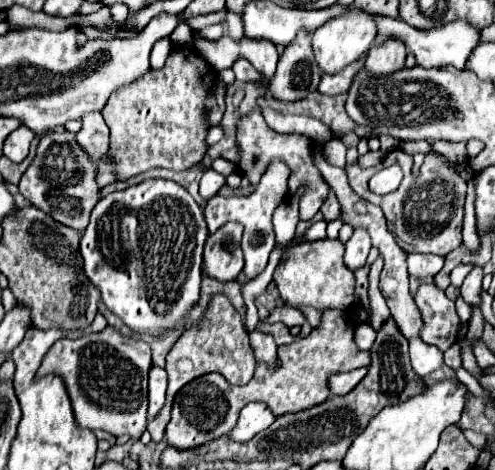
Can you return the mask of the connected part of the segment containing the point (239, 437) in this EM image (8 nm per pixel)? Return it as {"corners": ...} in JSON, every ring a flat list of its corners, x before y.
{"corners":[[252,402,242,408,240,420,238,420,236,428,228,434,228,438,232,442,248,442,258,432,266,430,274,420,276,420,276,416,270,412,270,408,264,402]]}

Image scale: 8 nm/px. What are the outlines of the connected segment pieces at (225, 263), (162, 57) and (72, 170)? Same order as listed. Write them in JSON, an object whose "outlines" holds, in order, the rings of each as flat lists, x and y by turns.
{"outlines":[[[236,222,210,234,204,246,204,274,218,282,236,280,244,266,240,240,242,226]],[[167,37,154,44,150,54,150,65,152,69,160,69,164,66,172,47,171,43,170,38]],[[50,132,40,138,36,146,36,156,32,164,20,178,20,194,32,202,32,206,40,208,60,224,66,224,74,230,84,230,88,226,88,216,94,204,98,202,98,186,96,186,96,166,76,144,74,134,70,132]]]}

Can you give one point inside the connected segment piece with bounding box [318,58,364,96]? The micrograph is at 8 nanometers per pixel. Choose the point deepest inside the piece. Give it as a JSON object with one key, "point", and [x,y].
{"point":[338,83]}

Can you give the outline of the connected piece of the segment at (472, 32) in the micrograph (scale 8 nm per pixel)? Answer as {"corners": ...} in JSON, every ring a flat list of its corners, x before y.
{"corners":[[372,16,372,18,376,20,376,26,378,26,374,44,384,44,384,40,390,40,390,38,402,40,404,46,408,48,408,52,412,52,416,56,416,62,424,68,434,68,434,66,438,68,444,64,452,64,462,70,466,64,466,58,478,46,478,28,470,26,464,20,456,20,456,22,450,22,444,26,434,26,430,30,416,30,410,24,404,24,404,20,400,20,400,18,396,18,396,20,392,20,388,16]]}

